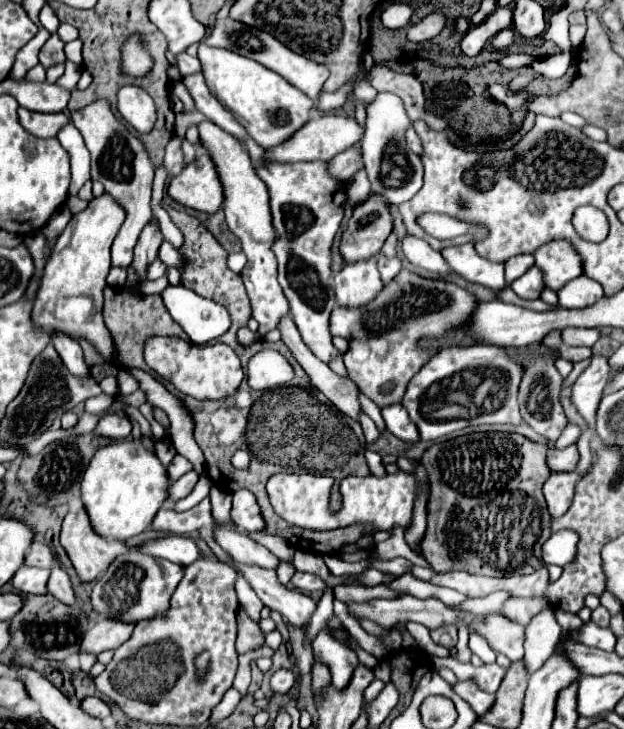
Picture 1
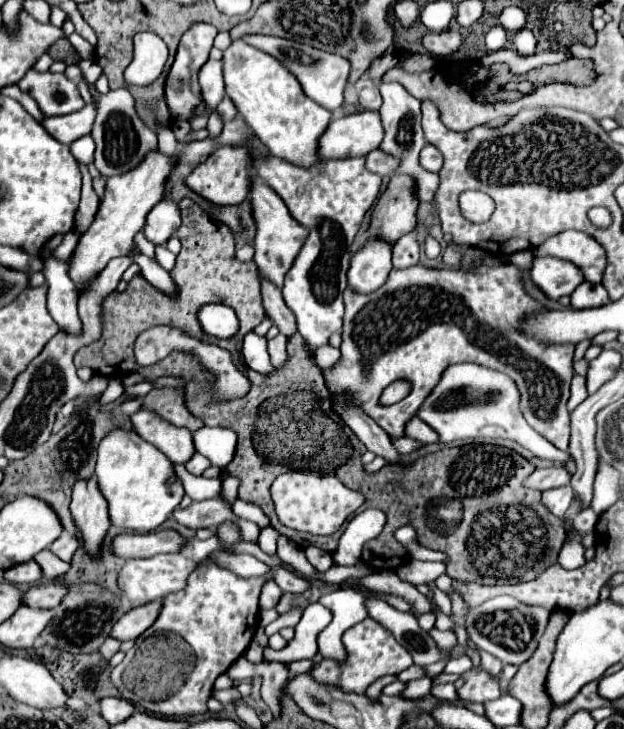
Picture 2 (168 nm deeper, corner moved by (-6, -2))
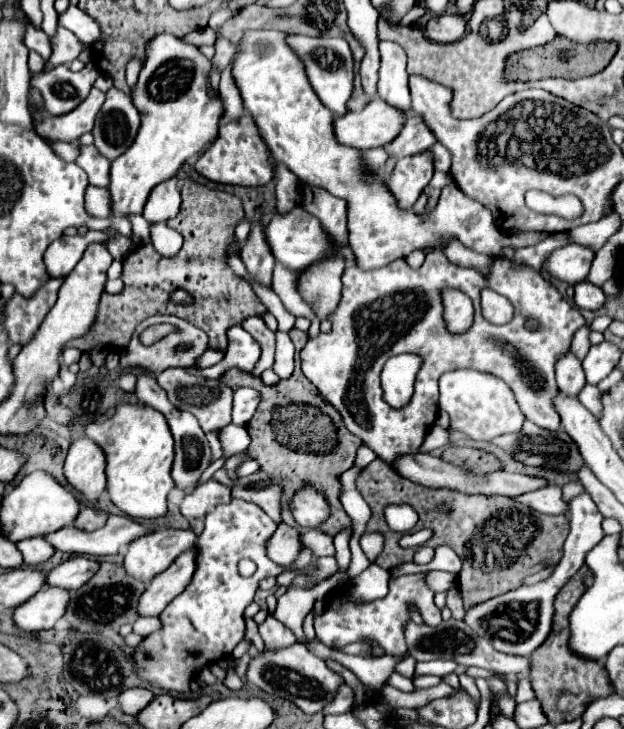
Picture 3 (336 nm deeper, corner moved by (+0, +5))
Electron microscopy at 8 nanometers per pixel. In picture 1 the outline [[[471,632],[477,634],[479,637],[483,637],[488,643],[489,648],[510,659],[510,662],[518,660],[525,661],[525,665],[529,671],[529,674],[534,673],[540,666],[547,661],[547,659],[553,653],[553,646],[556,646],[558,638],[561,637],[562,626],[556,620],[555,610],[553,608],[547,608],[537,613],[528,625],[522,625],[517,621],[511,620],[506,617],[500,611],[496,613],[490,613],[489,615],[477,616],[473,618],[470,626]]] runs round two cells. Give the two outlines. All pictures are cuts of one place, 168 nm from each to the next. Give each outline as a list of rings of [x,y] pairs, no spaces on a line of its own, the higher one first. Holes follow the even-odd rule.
[[[547,608],[537,613],[526,626],[523,661],[529,671],[534,673],[553,653],[558,638],[564,630],[556,620],[555,610]]]
[[[500,611],[473,618],[471,632],[483,637],[489,648],[510,659],[510,662],[523,660],[526,626],[511,620]]]

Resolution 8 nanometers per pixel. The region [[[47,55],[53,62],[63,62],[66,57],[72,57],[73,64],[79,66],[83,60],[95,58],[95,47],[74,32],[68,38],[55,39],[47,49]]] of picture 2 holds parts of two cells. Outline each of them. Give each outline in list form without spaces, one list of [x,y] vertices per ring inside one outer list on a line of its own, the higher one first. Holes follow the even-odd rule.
[[[72,33],[67,40],[74,47],[74,50],[78,51],[83,60],[95,58],[95,47],[84,39],[84,37],[78,35],[78,33]]]
[[[58,38],[47,49],[47,55],[52,58],[53,62],[63,62],[66,57],[72,57],[74,59],[74,65],[79,66],[79,63],[83,61],[78,51],[74,50],[67,38]]]

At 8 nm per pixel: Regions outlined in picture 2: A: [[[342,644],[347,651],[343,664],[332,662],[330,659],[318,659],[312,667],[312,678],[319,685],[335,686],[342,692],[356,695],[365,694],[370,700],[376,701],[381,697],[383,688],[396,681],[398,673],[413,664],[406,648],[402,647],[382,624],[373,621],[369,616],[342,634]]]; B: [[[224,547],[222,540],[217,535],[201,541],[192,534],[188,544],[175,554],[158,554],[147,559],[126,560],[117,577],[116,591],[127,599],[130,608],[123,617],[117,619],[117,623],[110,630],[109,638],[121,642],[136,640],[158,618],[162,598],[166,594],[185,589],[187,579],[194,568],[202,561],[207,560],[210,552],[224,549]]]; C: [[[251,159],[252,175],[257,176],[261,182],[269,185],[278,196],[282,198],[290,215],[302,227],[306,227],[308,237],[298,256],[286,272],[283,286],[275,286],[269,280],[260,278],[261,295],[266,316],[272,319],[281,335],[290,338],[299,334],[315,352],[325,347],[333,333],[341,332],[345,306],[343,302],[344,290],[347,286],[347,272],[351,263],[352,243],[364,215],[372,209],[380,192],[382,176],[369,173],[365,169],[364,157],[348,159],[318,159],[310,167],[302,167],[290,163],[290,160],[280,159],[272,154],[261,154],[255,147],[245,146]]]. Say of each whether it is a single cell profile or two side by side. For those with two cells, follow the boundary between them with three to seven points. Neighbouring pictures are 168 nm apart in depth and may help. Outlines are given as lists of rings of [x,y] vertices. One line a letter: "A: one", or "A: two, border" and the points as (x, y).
A: two, border (396, 676), (394, 674), (380, 676), (365, 691), (365, 694)
B: two, border (160, 601), (153, 600), (130, 607)
C: two, border (280, 287), (283, 300), (294, 315), (297, 333)

